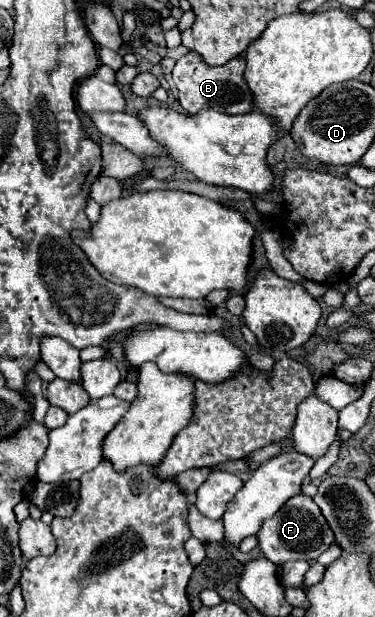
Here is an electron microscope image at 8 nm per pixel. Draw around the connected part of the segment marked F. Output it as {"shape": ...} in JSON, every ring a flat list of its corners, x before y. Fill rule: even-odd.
{"shape":[[298,493,296,497,288,499,286,505,268,521,264,521,264,527,258,533,260,549,264,551,266,559,270,559,276,565,282,565,286,561,316,561,316,557,326,551,334,543,334,533,324,519,320,507,312,501,312,497,306,497]]}

